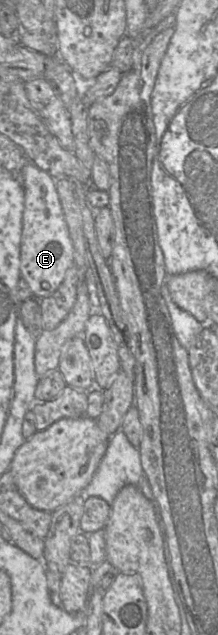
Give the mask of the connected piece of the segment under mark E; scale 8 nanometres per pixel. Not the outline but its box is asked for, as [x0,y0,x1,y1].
[20,162,74,299]

